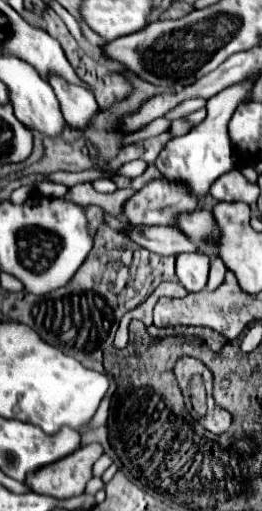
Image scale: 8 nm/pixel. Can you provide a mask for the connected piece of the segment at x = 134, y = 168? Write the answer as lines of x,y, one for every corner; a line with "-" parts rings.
138,159
124,164
121,169
117,171
117,175
133,178
141,175
144,171
145,163
143,163
143,160

